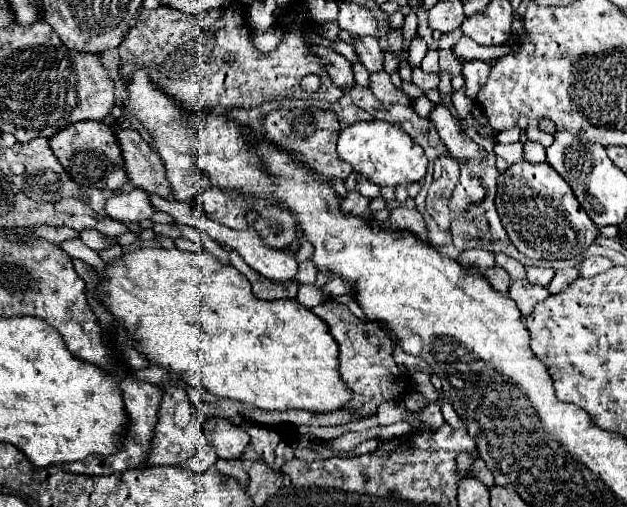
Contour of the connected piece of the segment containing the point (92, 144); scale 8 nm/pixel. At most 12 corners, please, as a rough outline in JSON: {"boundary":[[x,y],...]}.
{"boundary":[[81,121],[49,139],[79,185],[119,191],[121,145],[105,123]]}

